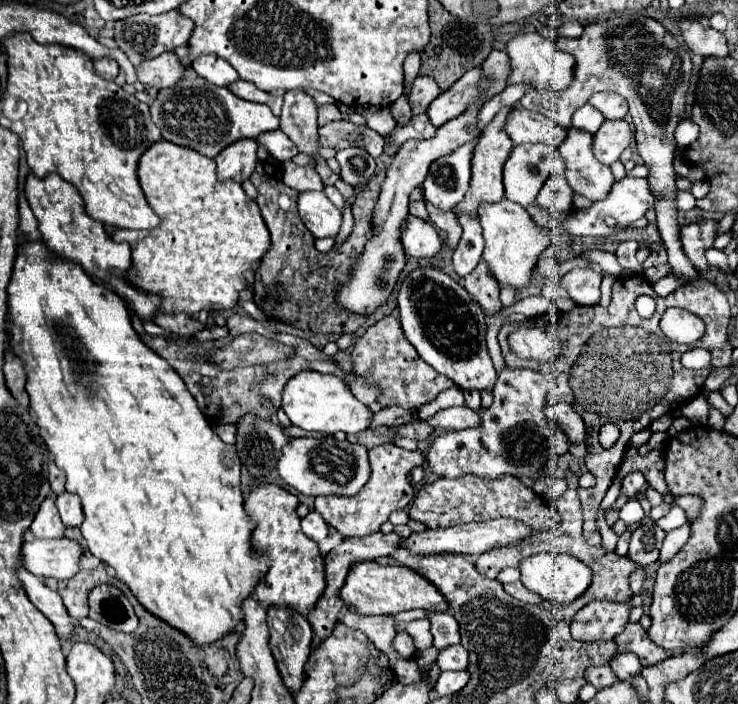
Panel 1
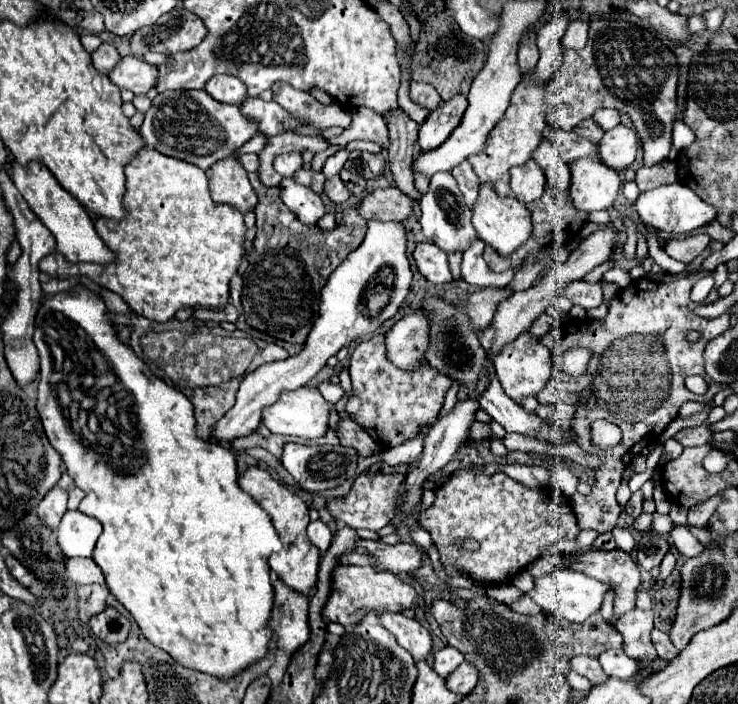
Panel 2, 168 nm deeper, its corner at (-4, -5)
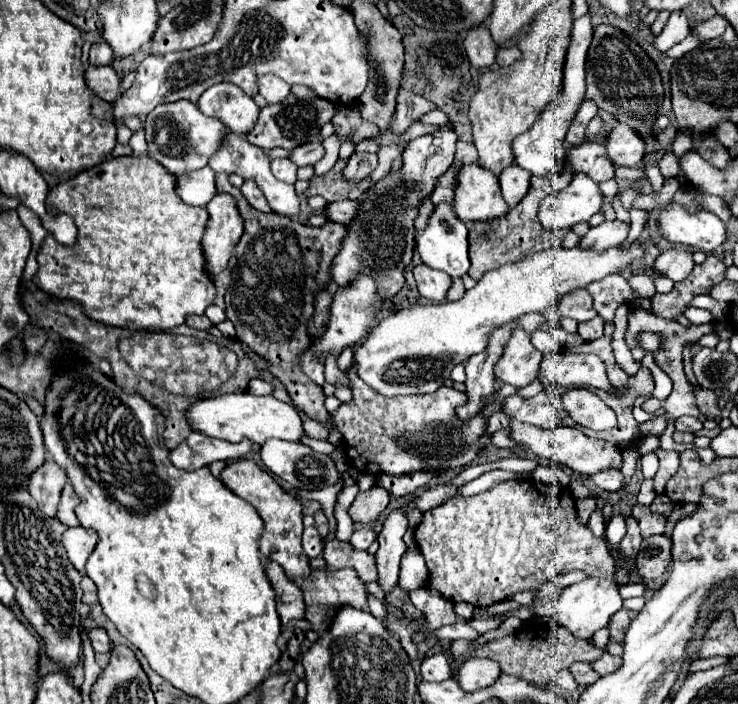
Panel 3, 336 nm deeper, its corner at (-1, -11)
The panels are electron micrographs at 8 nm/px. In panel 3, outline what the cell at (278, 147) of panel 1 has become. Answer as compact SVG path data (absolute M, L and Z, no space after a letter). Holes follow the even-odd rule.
M274 158L272 160L272 174L278 180L288 182L288 184L294 184L298 180L296 178L296 172L298 172L298 166L290 158Z

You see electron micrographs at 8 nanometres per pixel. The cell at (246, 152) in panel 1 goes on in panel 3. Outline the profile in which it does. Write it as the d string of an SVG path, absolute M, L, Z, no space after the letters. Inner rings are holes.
M216 192L206 206L210 220L204 234L204 256L208 260L208 272L218 276L234 254L234 248L244 232L244 218L230 194Z

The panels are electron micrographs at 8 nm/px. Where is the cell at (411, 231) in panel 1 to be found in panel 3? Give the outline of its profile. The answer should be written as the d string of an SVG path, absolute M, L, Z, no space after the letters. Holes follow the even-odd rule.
M420 262L418 266L414 266L414 278L416 278L416 284L418 284L418 292L424 298L430 298L434 302L446 300L446 292L452 284L448 274L434 270L434 268L426 266L424 262Z

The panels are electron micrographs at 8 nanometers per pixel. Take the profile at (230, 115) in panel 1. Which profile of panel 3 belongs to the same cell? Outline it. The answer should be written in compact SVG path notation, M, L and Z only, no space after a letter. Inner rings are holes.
M178 100L172 104L162 104L160 108L154 108L150 112L150 116L146 118L148 154L156 162L160 162L168 172L172 172L176 176L180 176L184 172L200 170L202 160L214 156L222 148L224 138L228 134L230 134L230 130L226 124L222 124L218 118L206 116L190 100Z

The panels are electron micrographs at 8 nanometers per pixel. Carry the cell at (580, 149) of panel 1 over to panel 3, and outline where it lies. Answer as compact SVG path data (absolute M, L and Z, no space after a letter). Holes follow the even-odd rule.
M578 172L566 188L544 200L538 218L546 230L556 232L560 228L590 220L596 212L600 212L600 208L602 190L598 182Z

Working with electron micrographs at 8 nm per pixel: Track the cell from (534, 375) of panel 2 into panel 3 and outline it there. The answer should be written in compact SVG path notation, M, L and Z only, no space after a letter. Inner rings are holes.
M524 314L518 318L518 328L504 348L504 356L496 364L496 378L516 388L528 386L538 378L542 352L530 342L530 332L544 322L542 314Z

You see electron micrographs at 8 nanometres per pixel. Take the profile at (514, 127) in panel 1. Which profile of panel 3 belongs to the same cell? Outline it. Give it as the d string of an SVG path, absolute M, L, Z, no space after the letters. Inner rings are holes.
M582 142L566 150L566 166L574 172L584 172L596 182L614 178L614 166L604 156L604 144Z

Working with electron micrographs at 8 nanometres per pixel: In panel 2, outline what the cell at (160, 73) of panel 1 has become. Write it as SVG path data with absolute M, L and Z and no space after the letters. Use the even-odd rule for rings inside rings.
M125 56L107 74L107 78L121 90L131 90L133 94L147 94L157 80L157 68L145 64L141 58Z

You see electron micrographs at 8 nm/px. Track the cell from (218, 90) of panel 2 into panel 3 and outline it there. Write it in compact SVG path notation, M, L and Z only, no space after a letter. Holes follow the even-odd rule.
M220 82L208 88L200 96L198 108L208 116L224 120L224 124L228 124L232 132L242 132L242 134L252 130L252 124L256 124L256 116L260 112L260 108L254 104L250 96L244 96L240 88L228 82Z

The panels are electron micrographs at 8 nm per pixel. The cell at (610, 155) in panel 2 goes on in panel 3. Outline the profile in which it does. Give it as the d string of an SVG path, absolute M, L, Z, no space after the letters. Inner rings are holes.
M618 124L610 130L606 140L606 154L616 168L634 168L642 164L642 158L646 154L644 140L632 132L632 128Z

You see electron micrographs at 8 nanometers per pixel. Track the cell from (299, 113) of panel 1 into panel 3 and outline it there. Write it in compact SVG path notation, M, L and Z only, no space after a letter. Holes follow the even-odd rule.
M260 76L258 88L260 88L258 92L262 92L268 104L280 104L290 94L290 86L278 76Z

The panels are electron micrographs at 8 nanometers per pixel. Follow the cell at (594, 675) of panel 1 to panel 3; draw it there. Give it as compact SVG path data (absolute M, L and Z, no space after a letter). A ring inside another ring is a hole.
M574 662L572 666L570 666L570 672L572 672L572 676L576 678L576 682L580 684L580 686L590 686L590 684L594 684L600 676L590 668L590 664L588 662Z

